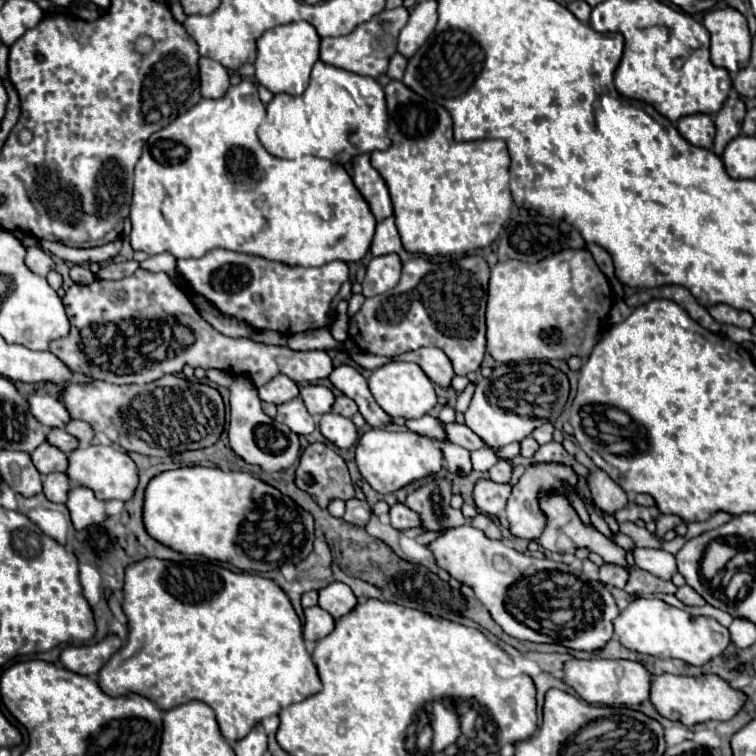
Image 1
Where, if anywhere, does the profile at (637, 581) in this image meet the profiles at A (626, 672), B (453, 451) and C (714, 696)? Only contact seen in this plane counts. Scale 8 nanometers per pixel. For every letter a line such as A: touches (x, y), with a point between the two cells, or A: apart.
A: apart
B: apart
C: apart

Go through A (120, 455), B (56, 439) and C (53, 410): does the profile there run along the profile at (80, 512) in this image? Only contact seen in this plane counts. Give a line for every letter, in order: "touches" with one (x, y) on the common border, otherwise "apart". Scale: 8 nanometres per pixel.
A: touches (91, 490)
B: apart
C: apart

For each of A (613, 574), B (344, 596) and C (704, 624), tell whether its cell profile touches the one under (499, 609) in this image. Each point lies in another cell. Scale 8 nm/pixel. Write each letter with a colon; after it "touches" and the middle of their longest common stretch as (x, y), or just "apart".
A: touches (605, 584)
B: apart
C: touches (613, 623)

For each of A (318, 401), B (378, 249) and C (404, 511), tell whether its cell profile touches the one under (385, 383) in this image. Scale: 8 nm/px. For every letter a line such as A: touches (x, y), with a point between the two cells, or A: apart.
A: apart
B: apart
C: apart

